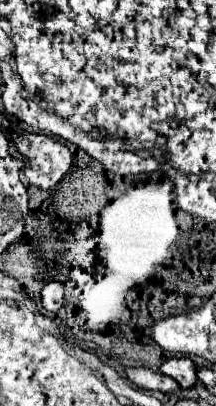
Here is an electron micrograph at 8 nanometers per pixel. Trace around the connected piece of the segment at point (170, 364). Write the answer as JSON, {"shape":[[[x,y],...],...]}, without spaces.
{"shape":[[[171,358],[161,364],[159,372],[171,376],[173,380],[179,382],[181,388],[191,388],[197,382],[197,366],[189,358]]]}

